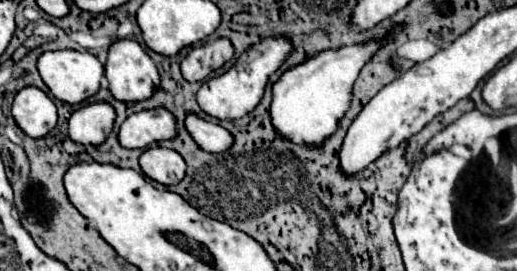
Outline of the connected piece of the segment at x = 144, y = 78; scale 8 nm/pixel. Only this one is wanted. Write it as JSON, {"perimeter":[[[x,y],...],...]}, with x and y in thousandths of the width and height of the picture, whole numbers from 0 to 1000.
{"perimeter":[[[221,151],[209,188],[201,255],[213,306],[213,343],[228,373],[286,365],[309,306],[302,232],[286,210],[267,151]]]}

